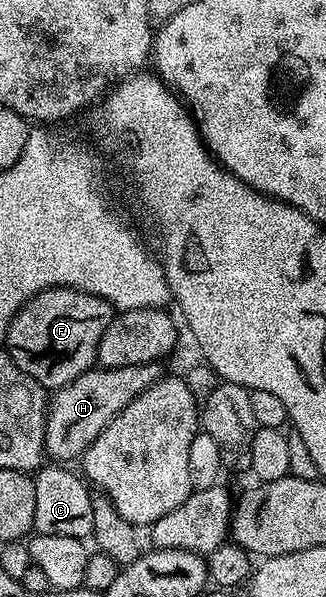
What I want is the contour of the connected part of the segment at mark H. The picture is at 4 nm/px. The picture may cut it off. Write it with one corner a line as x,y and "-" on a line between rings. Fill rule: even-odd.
162,363
138,364
137,366
121,366
120,368
104,368
96,366
85,374
73,378
64,388
58,389
50,397
47,405
47,425
45,426
45,452
55,462
78,461
105,430
105,426
133,398
145,394
149,386
153,386
158,380
163,379
165,369

